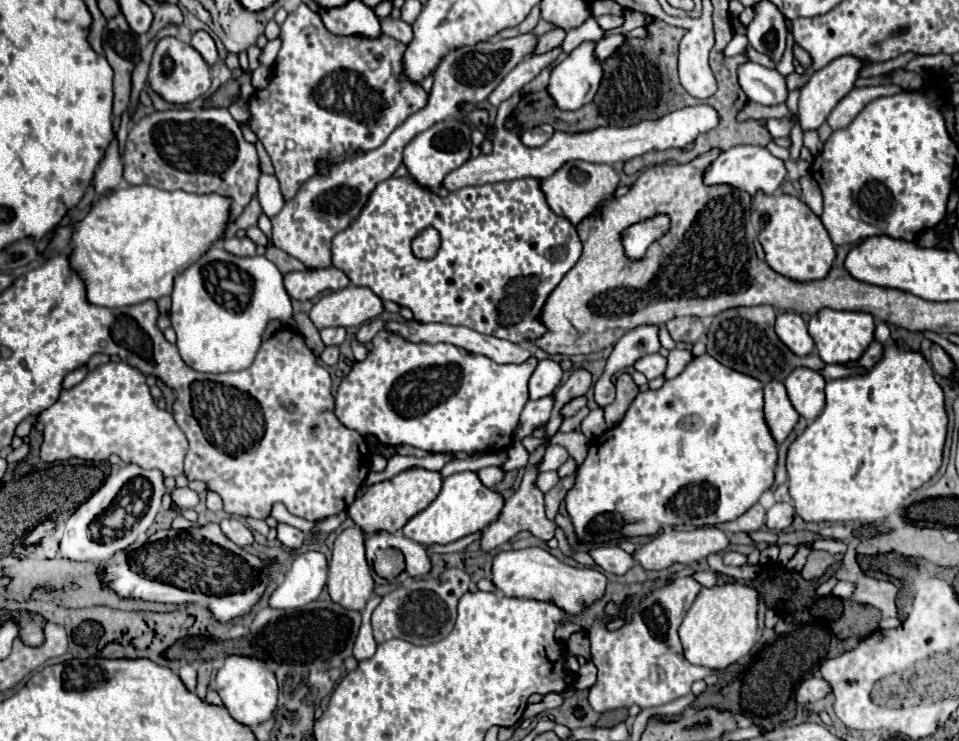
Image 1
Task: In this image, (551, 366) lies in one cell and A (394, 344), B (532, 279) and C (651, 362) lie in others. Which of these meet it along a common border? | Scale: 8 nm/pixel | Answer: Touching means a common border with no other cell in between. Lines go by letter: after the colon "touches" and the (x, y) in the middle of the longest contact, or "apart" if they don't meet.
A: touches (527, 385)
B: apart
C: apart

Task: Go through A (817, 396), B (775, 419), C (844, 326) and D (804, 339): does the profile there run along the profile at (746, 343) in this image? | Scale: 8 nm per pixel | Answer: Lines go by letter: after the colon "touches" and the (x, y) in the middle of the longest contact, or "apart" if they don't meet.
A: touches (797, 367)
B: touches (773, 380)
C: touches (819, 356)
D: touches (785, 343)

